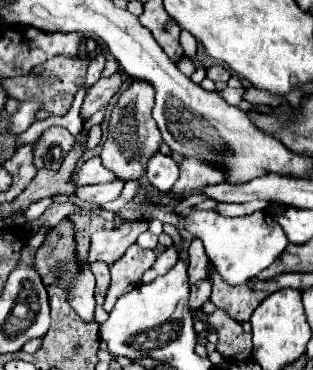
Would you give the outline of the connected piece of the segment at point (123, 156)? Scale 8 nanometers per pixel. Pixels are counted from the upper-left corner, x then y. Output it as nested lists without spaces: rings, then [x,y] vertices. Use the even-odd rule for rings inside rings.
[[[131,80],[131,84],[121,92],[117,104],[111,110],[107,140],[101,150],[103,166],[115,172],[121,180],[137,180],[147,170],[147,162],[159,152],[163,138],[151,116],[153,108],[153,86],[145,80]]]

